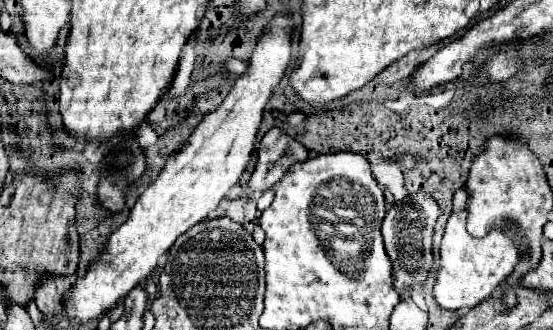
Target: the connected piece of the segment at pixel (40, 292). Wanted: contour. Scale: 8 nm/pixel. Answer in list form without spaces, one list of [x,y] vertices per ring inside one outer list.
[[[42,277],[34,291],[34,301],[42,313],[56,313],[60,309],[62,295],[70,285],[70,277]]]

